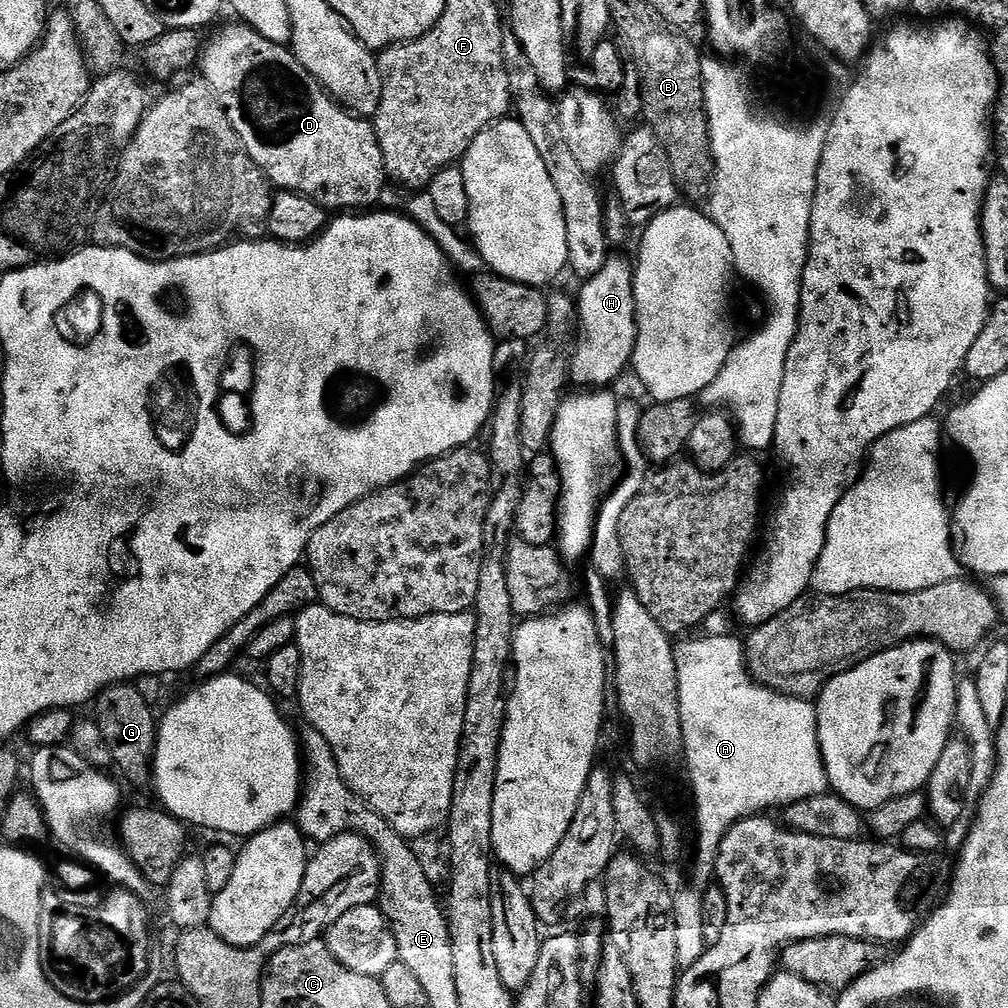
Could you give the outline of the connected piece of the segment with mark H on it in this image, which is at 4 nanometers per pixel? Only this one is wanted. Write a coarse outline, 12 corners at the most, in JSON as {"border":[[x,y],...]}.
{"border":[[634,264],[579,285],[571,383],[612,386],[636,349]]}

